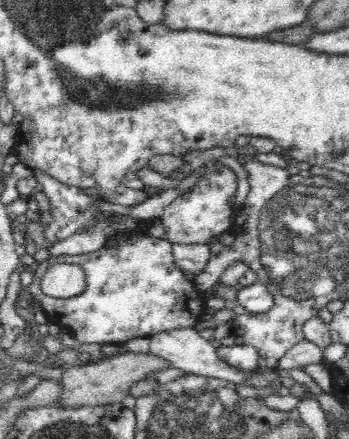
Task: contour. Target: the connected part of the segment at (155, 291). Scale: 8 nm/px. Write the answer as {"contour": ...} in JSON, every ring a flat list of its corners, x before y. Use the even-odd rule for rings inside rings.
{"contour":[[145,231,129,233,127,241,117,247,103,247,81,255,61,255,40,261,36,273,28,278,28,295,39,303,37,310,47,323,68,329,81,343,111,343,122,345,135,337,150,337,159,332,182,328,193,328,206,315,206,298,196,289,192,278,185,276,175,264,173,247,169,240,147,236],[59,263,75,264,83,268,87,287,81,295,67,299,50,297,43,293,41,281,47,269]]}

